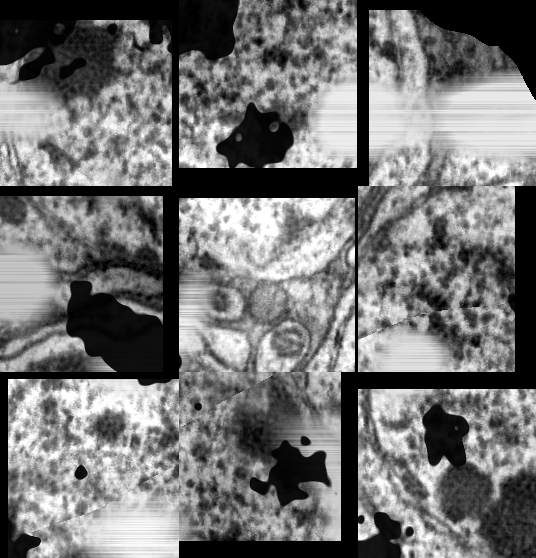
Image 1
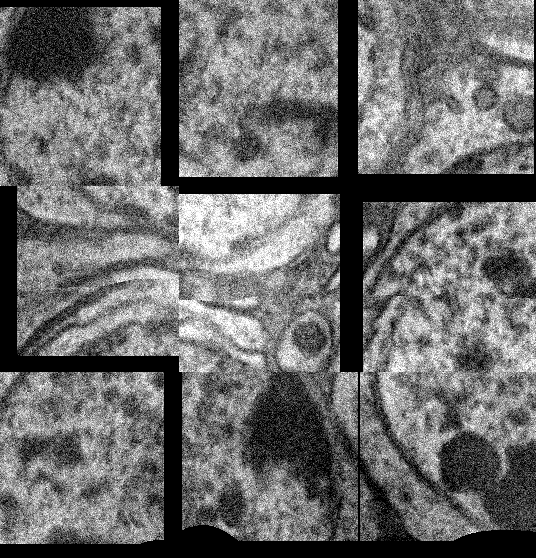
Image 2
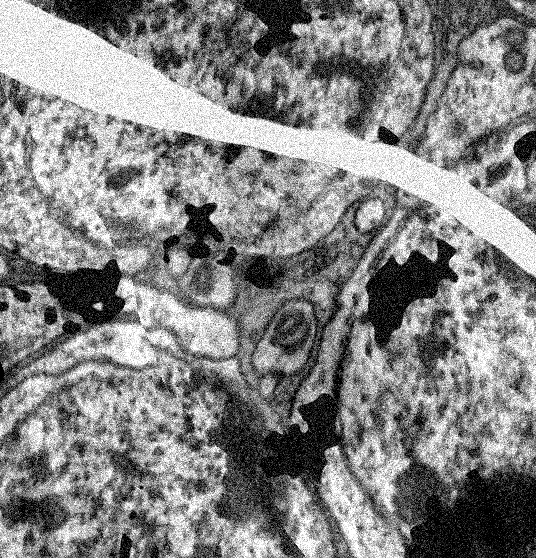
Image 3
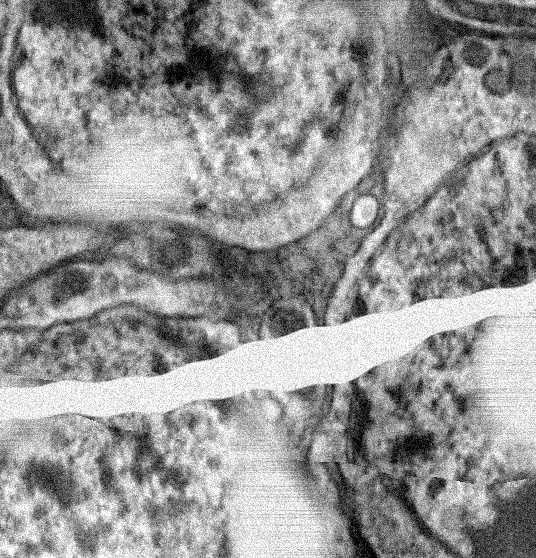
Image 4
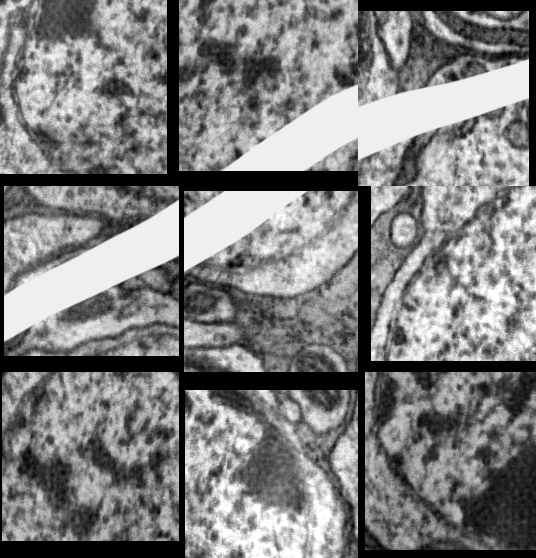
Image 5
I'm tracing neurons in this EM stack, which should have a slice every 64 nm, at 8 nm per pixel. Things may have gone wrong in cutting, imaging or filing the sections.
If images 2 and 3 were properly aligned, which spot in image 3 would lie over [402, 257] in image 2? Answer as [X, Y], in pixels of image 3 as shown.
[407, 233]

